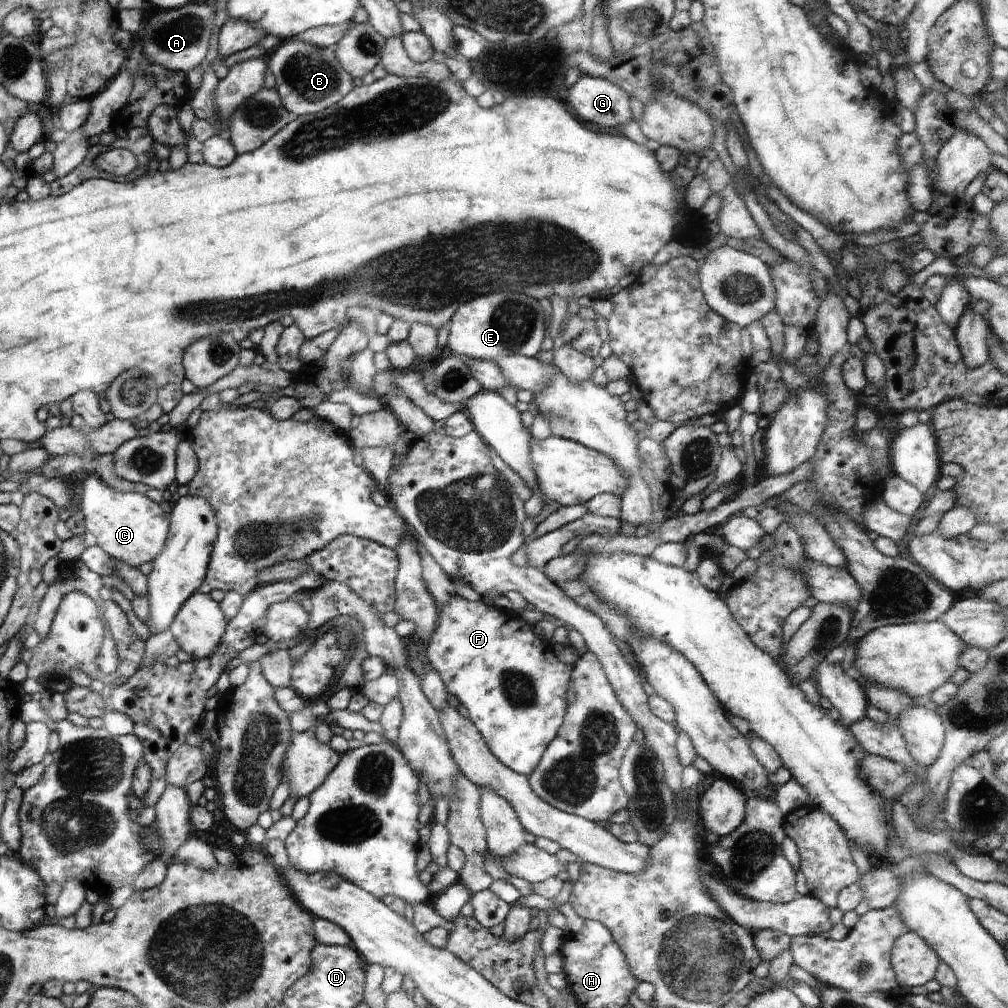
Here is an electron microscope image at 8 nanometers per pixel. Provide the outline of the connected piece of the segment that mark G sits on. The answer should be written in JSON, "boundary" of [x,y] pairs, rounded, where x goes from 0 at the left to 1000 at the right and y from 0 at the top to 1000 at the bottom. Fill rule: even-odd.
{"boundary":[[[577,74],[563,87],[563,103],[585,123],[597,127],[614,127],[627,117],[625,96],[601,78]]]}

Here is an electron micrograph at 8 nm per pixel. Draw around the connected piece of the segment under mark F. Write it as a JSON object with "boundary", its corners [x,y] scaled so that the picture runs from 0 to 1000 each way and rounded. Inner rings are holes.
{"boundary":[[[448,590],[442,597],[436,603],[436,614],[432,626],[427,633],[427,637],[424,642],[424,657],[428,663],[435,669],[438,669],[439,678],[442,680],[443,686],[454,692],[455,696],[460,699],[460,702],[464,704],[465,713],[472,719],[474,726],[480,731],[482,738],[488,745],[488,748],[504,762],[507,762],[510,766],[519,768],[521,771],[525,771],[528,765],[534,760],[542,741],[546,738],[546,735],[552,730],[554,723],[559,717],[561,706],[563,705],[563,688],[566,683],[566,667],[568,662],[558,658],[552,649],[549,647],[547,638],[539,636],[536,630],[533,630],[526,624],[527,614],[523,610],[512,612],[504,609],[498,605],[494,605],[488,600],[484,600],[477,596],[465,596],[457,592],[456,590]]]}

